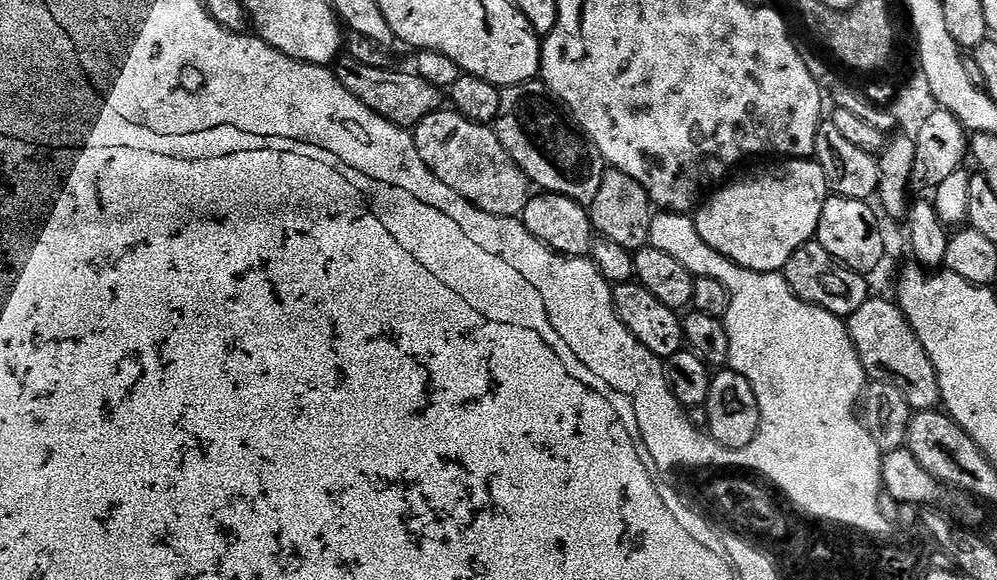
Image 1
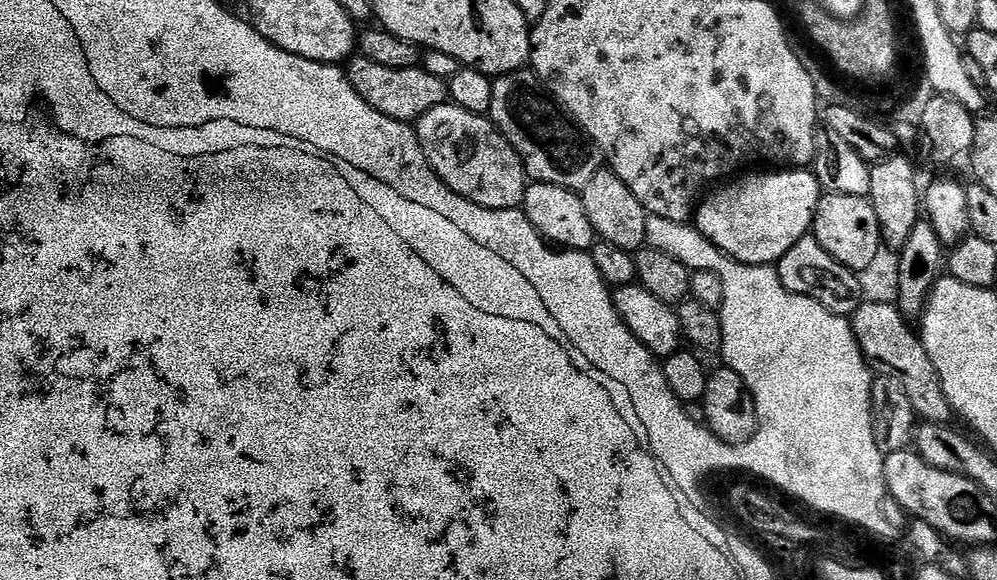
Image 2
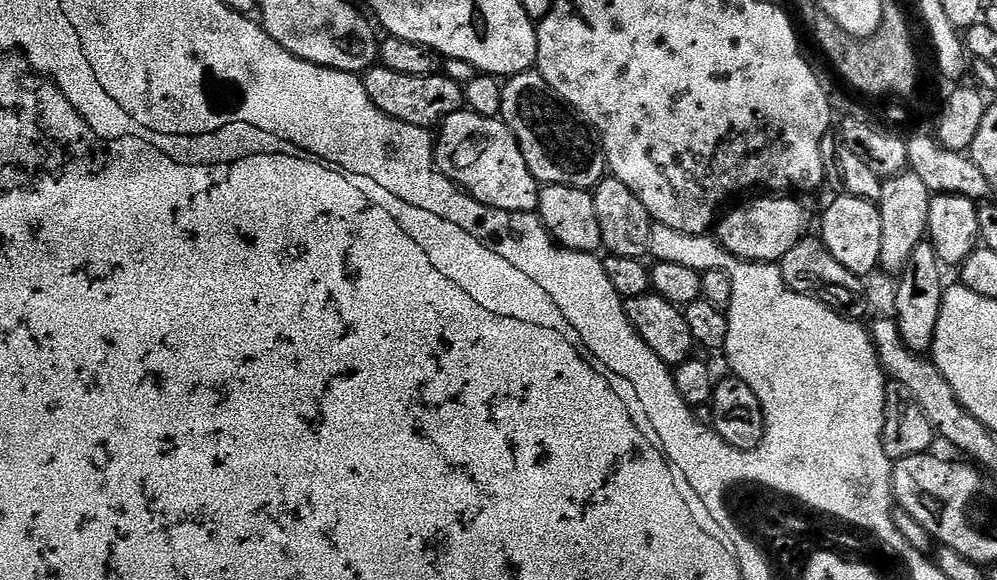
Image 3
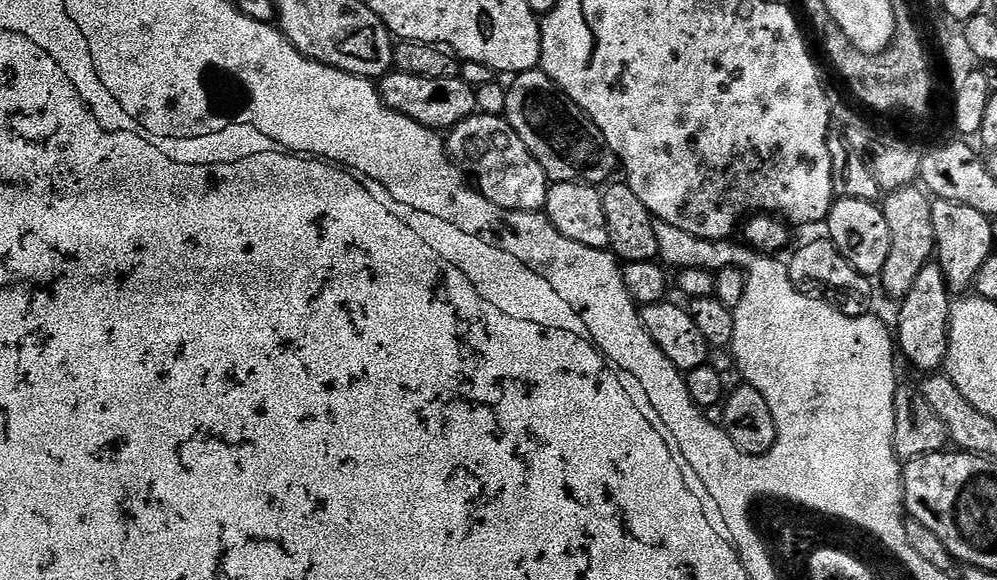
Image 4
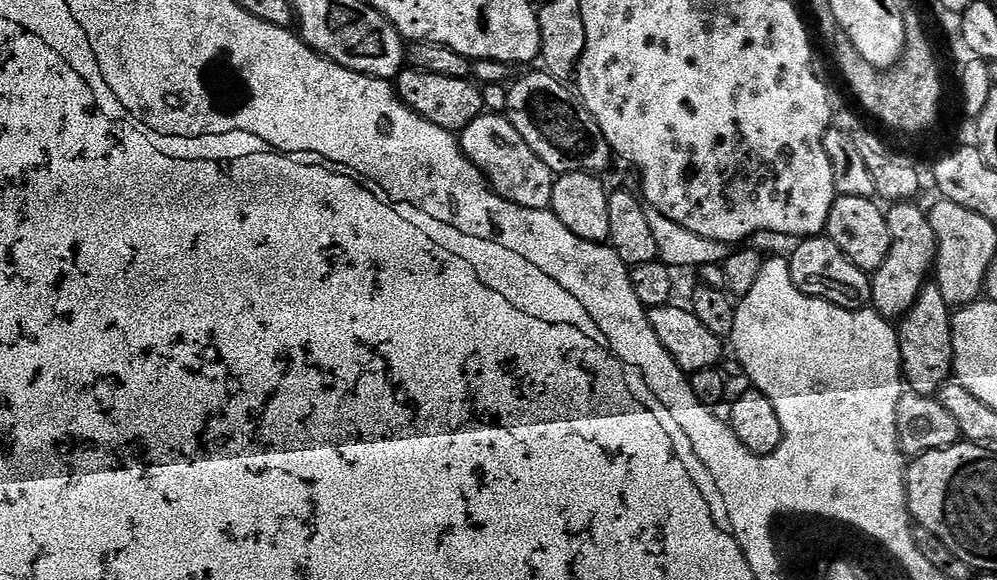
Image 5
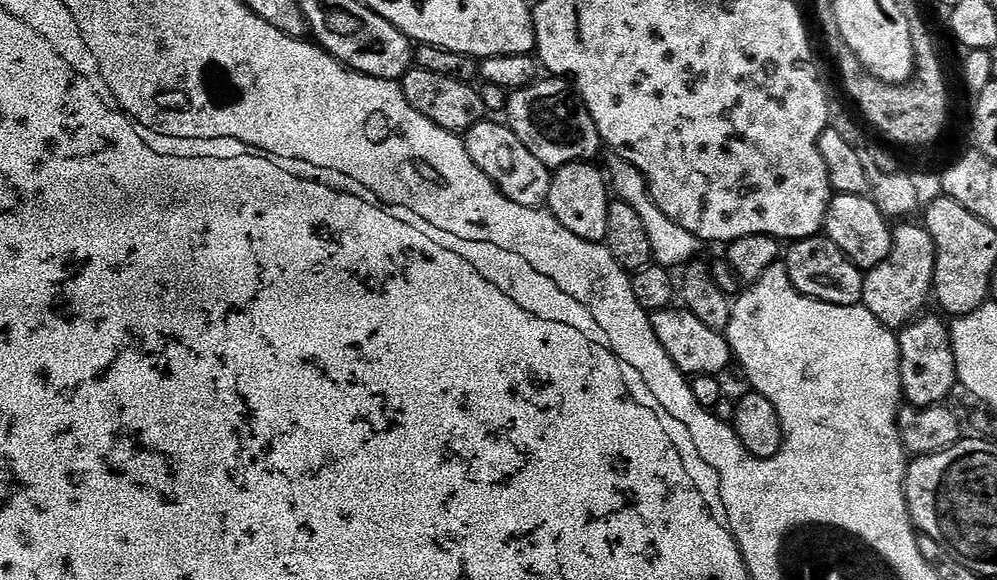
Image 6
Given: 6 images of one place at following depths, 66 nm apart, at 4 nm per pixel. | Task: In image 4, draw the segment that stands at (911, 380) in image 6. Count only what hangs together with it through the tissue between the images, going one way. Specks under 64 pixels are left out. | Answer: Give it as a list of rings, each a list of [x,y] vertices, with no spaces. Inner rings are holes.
[[[925,262],[914,284],[899,301],[900,313],[896,316],[894,340],[901,357],[905,356],[920,374],[932,374],[944,364],[948,356],[948,336],[950,340],[950,289],[944,280],[944,271],[939,263]]]

